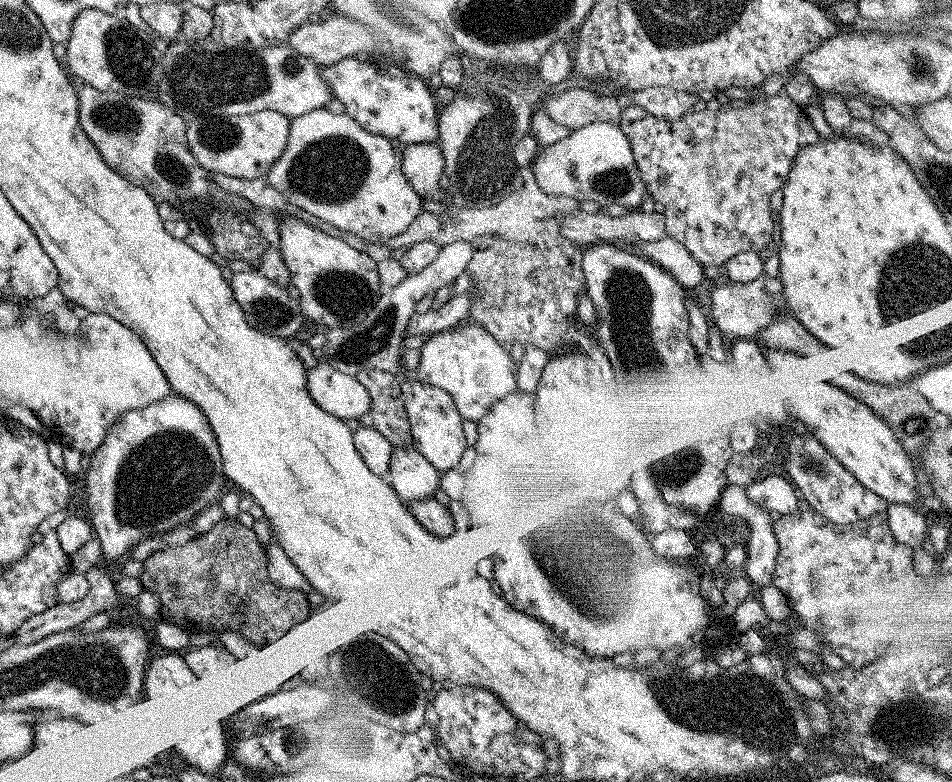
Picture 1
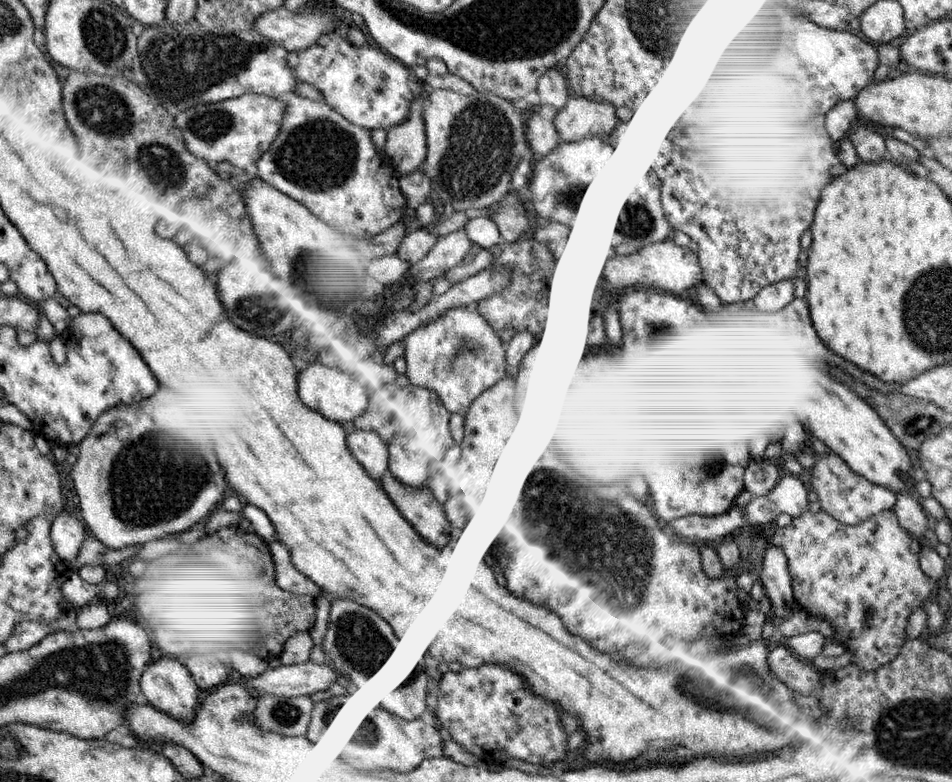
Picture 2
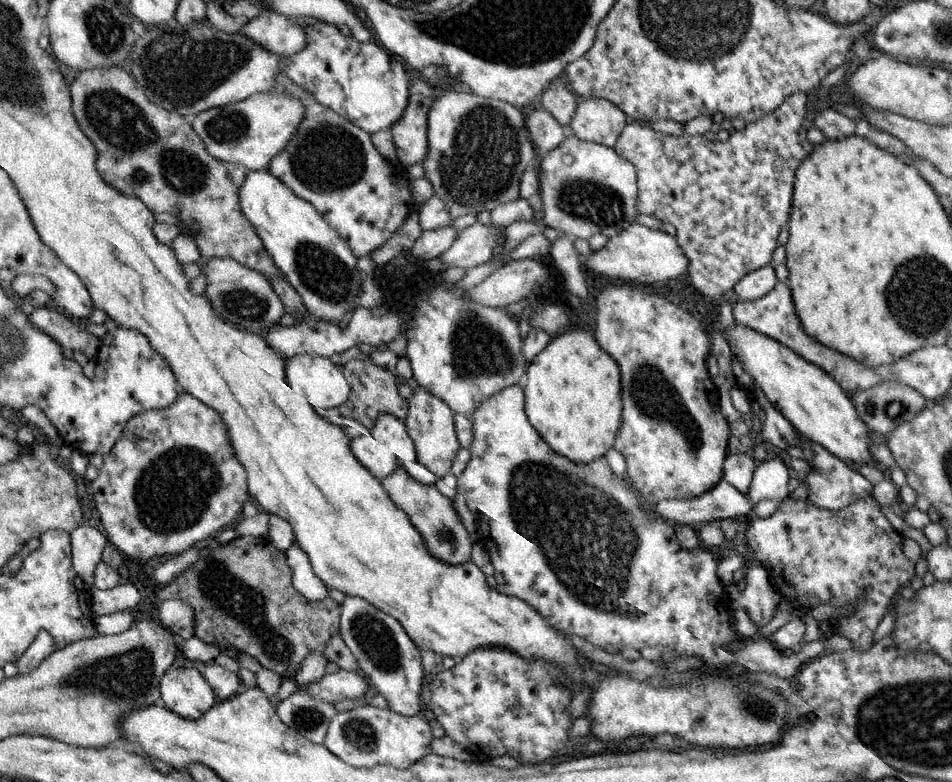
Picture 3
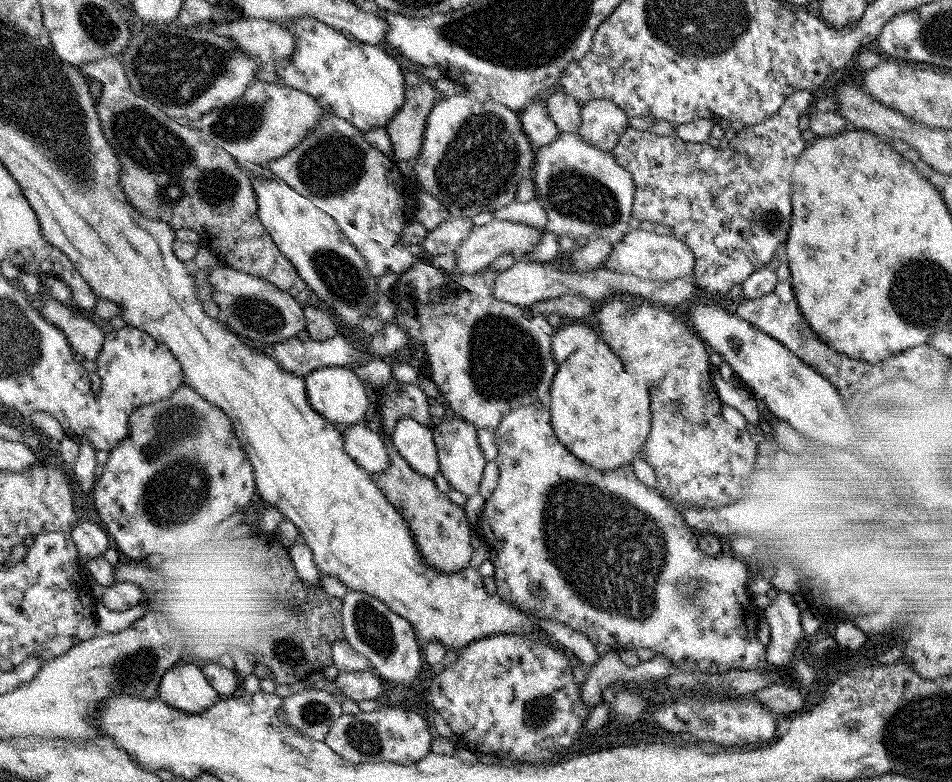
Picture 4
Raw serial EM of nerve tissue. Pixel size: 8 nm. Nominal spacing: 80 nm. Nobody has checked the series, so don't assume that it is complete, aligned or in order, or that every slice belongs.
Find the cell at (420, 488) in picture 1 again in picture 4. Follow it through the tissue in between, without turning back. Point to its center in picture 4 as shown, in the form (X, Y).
(416, 443)

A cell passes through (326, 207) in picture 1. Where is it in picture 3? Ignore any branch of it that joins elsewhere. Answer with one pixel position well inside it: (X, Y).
(331, 162)

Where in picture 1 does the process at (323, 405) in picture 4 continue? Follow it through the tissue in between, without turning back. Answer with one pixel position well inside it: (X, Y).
(342, 395)

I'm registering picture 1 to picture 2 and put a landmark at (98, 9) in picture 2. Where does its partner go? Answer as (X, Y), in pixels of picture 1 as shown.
(116, 22)

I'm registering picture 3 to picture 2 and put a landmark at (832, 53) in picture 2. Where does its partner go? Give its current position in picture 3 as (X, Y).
(800, 36)

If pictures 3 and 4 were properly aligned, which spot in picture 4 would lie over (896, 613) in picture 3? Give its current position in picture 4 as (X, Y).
(920, 628)

